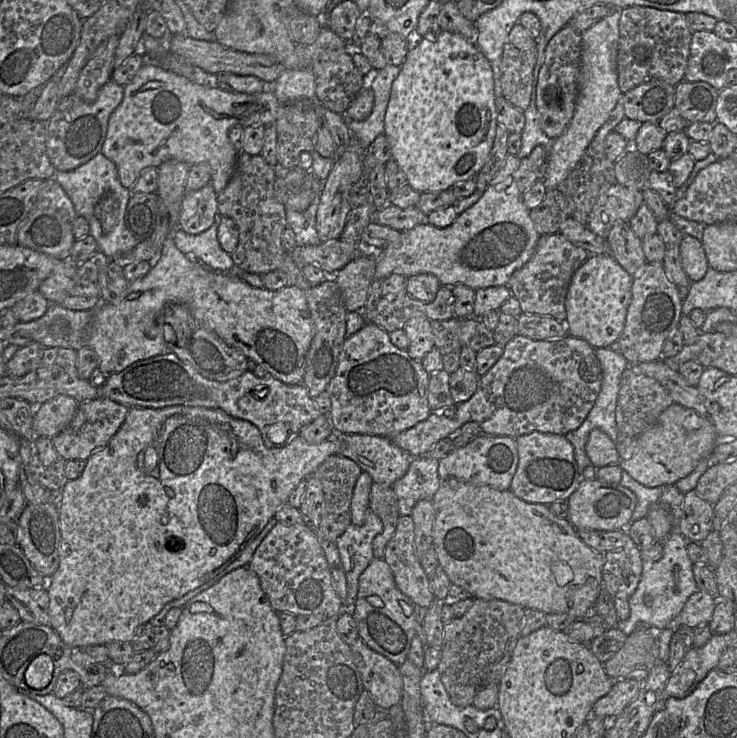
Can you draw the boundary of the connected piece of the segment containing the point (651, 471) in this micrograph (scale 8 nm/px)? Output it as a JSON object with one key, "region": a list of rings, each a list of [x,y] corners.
{"region":[[[674,402],[659,415],[650,428],[631,442],[619,464],[622,470],[646,487],[674,485],[689,475],[702,460],[710,457],[718,442],[719,436],[709,417]]]}

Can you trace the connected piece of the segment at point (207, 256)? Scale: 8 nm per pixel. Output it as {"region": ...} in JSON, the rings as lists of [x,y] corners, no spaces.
{"region":[[[219,216],[206,231],[193,235],[178,228],[174,233],[176,248],[187,256],[199,261],[216,272],[235,271],[231,255],[224,251],[218,242]]]}

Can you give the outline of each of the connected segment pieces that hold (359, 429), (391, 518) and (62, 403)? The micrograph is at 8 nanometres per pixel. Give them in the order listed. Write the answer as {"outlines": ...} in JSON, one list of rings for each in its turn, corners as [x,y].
{"outlines":[[[[366,323],[361,330],[345,340],[336,374],[326,389],[332,405],[329,420],[335,433],[392,438],[426,420],[432,412],[428,402],[430,376],[421,362],[411,358],[407,350],[392,344],[387,331]]],[[[374,482],[369,496],[369,510],[382,521],[383,530],[372,543],[374,558],[383,559],[386,545],[394,535],[400,514],[397,495],[391,486]]],[[[56,396],[39,406],[34,406],[32,428],[35,436],[53,438],[63,431],[73,419],[78,402],[69,396]]]]}

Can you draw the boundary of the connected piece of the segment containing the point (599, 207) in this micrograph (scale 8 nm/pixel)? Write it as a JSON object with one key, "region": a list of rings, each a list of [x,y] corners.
{"region":[[[615,184],[599,196],[589,214],[586,226],[606,239],[617,222],[629,222],[643,203],[643,190]]]}

